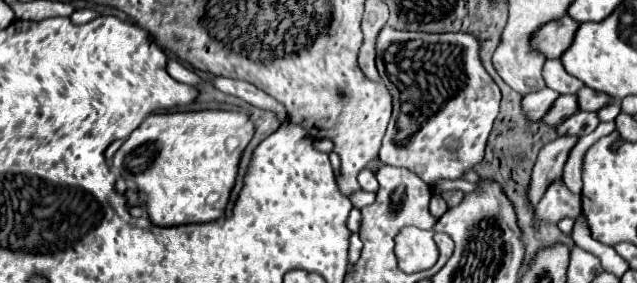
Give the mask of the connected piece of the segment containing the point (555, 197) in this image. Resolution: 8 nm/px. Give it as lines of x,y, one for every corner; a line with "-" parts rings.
557,179
555,185
547,189
547,193
536,205
533,222
557,225
565,217
577,219
579,209
581,209
581,199
577,195
571,195
569,189
561,185
561,179

